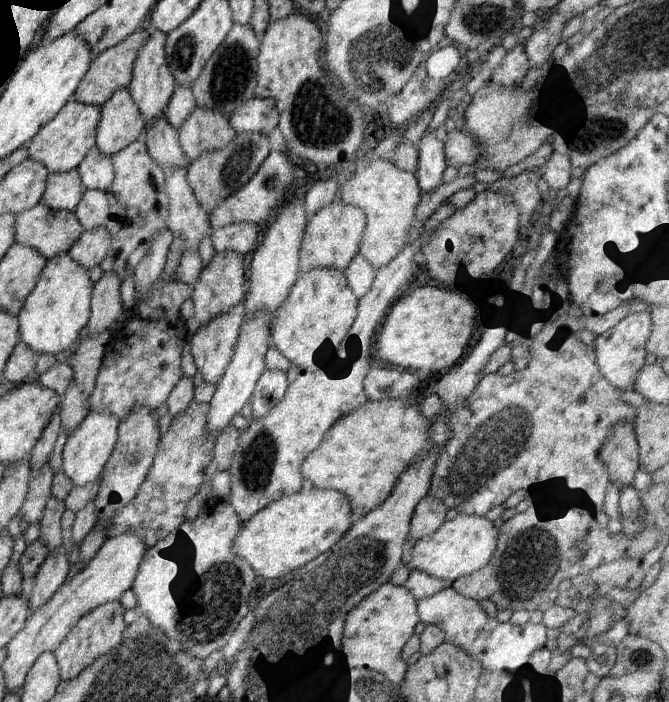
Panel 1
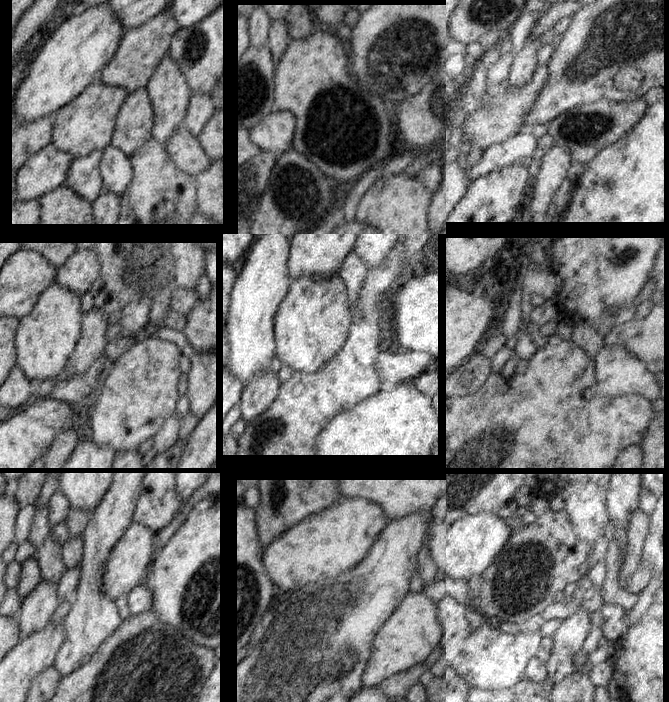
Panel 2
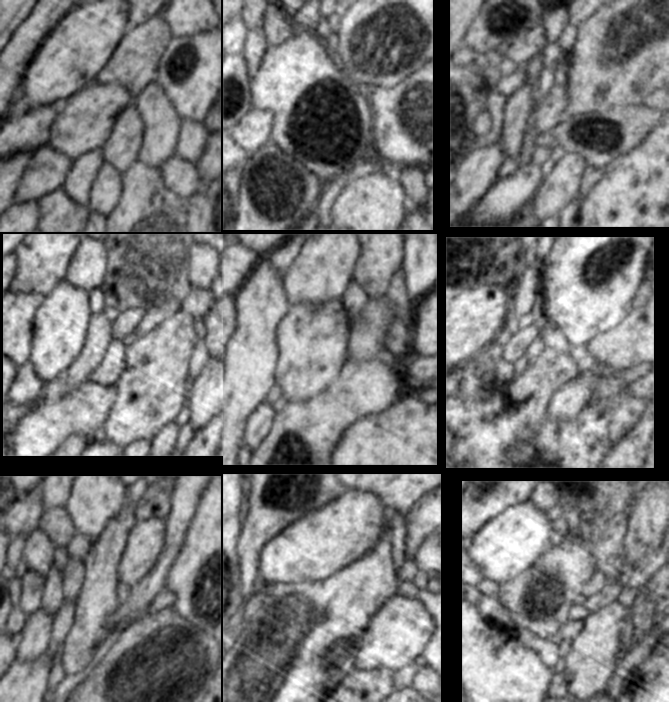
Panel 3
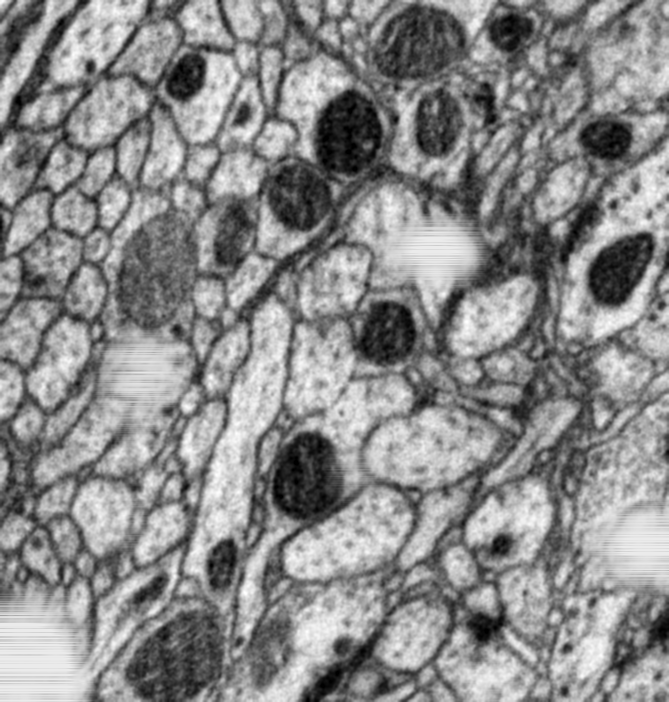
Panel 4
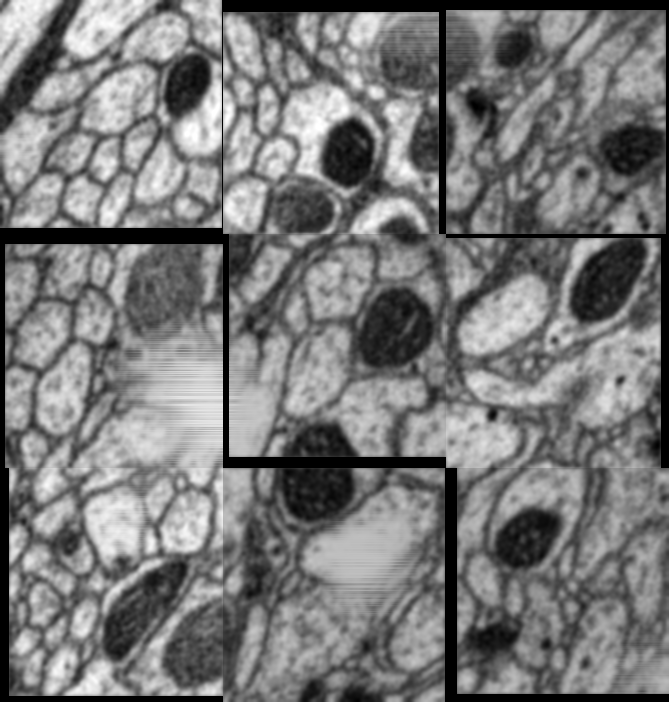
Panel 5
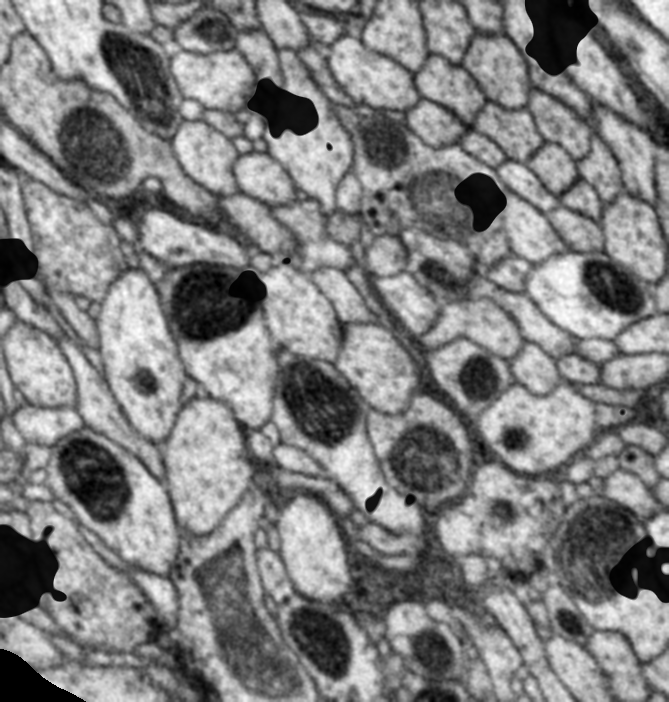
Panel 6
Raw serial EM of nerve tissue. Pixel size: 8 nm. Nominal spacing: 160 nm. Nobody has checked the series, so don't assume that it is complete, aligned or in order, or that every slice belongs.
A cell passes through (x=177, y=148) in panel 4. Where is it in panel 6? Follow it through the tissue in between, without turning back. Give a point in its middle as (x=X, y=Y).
(x=529, y=237)

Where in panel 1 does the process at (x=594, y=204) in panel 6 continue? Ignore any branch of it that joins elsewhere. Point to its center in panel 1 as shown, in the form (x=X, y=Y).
(x=63, y=191)

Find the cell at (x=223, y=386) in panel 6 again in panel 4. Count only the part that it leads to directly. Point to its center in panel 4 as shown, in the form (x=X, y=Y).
(x=318, y=469)

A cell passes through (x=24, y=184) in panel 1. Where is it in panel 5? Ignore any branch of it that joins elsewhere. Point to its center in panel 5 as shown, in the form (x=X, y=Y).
(x=71, y=154)

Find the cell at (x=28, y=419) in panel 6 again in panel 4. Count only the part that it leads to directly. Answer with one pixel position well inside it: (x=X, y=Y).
(x=461, y=569)

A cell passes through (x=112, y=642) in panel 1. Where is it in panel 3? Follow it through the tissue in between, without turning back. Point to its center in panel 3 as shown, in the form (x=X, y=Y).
(x=91, y=628)

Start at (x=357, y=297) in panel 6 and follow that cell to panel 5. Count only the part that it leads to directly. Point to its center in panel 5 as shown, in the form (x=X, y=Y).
(x=296, y=315)

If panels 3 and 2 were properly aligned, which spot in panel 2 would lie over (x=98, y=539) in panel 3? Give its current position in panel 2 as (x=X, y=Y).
(x=97, y=537)

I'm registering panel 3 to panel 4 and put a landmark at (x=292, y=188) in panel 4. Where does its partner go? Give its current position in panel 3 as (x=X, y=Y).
(x=279, y=183)

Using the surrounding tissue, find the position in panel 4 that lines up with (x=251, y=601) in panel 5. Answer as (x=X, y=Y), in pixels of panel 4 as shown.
(x=252, y=602)

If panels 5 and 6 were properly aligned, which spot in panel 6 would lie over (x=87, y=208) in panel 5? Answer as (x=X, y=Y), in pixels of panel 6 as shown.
(x=539, y=158)

